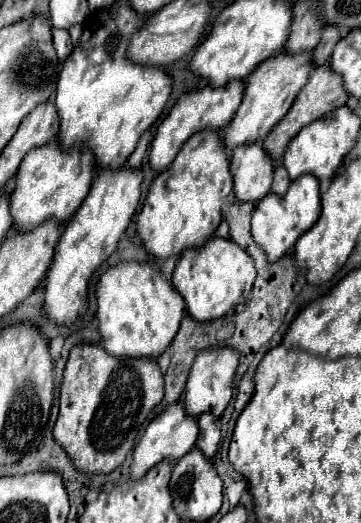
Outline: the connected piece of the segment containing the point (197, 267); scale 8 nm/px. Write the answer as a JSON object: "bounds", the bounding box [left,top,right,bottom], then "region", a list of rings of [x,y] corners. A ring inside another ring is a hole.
{"bounds":[172,237,256,323],"region":[[[212,237],[204,247],[188,249],[178,259],[172,275],[172,285],[184,297],[188,313],[196,321],[208,323],[224,317],[226,313],[234,311],[238,305],[246,303],[252,293],[254,279],[256,279],[256,269],[252,257],[234,241]]]}

